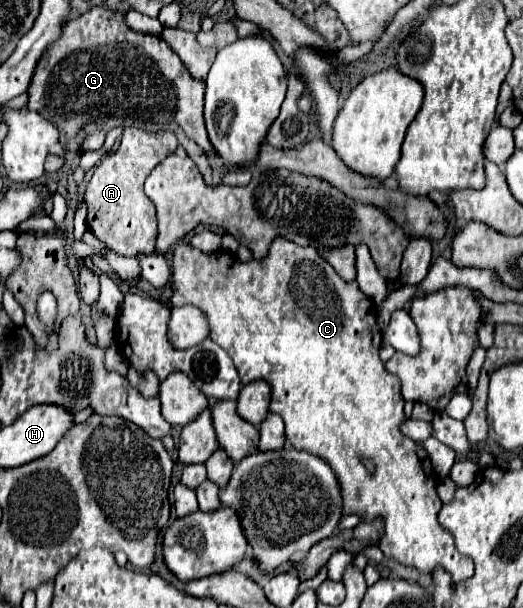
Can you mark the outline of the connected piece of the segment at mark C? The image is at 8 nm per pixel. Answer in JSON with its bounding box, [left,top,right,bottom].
[171,238,473,583]

